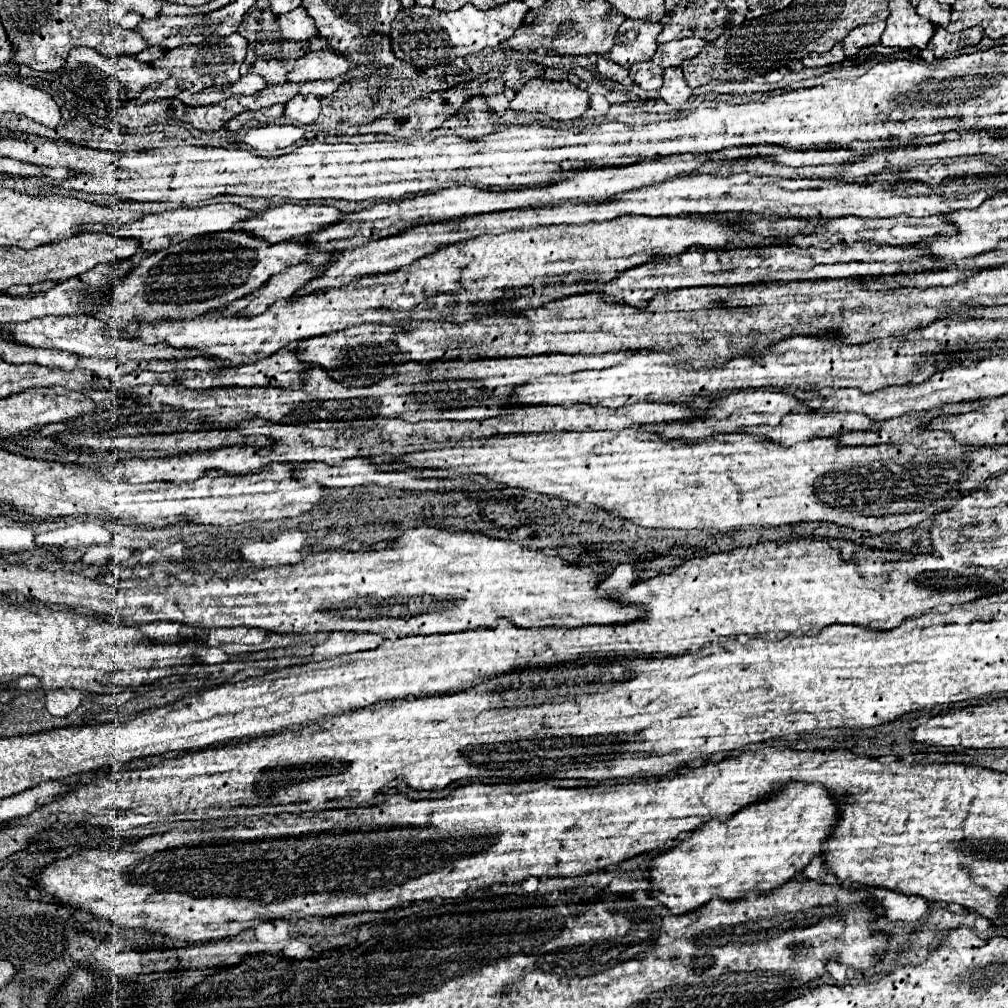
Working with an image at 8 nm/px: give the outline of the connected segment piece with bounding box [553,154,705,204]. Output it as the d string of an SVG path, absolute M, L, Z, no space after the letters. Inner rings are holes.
M683 154L683 156L661 158L661 160L647 160L647 162L639 162L639 164L631 164L631 166L623 166L623 168L599 168L599 170L577 172L577 174L573 174L569 178L553 182L553 204L559 202L559 200L573 200L573 198L605 200L605 198L623 194L627 190L635 190L635 188L643 188L643 186L665 182L665 180L669 180L673 176L685 176L689 172L695 172L695 170L703 168L703 162L705 160L701 156Z

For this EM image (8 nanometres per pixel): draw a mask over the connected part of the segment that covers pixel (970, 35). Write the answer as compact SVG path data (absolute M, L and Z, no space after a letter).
M974 26L972 28L962 31L962 37L966 41L966 45L977 46L984 36L985 32L981 26Z

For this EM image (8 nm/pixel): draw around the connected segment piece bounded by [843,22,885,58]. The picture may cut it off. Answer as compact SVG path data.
M877 22L877 24L861 24L857 28L853 28L845 38L843 38L843 46L845 46L845 54L847 58L853 58L859 48L863 46L873 46L879 44L879 38L885 30L885 22Z

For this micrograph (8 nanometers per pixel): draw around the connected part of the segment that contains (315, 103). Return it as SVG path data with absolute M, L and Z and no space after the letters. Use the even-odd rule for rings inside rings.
M295 96L285 104L285 116L295 124L311 124L317 120L321 104L317 96Z

